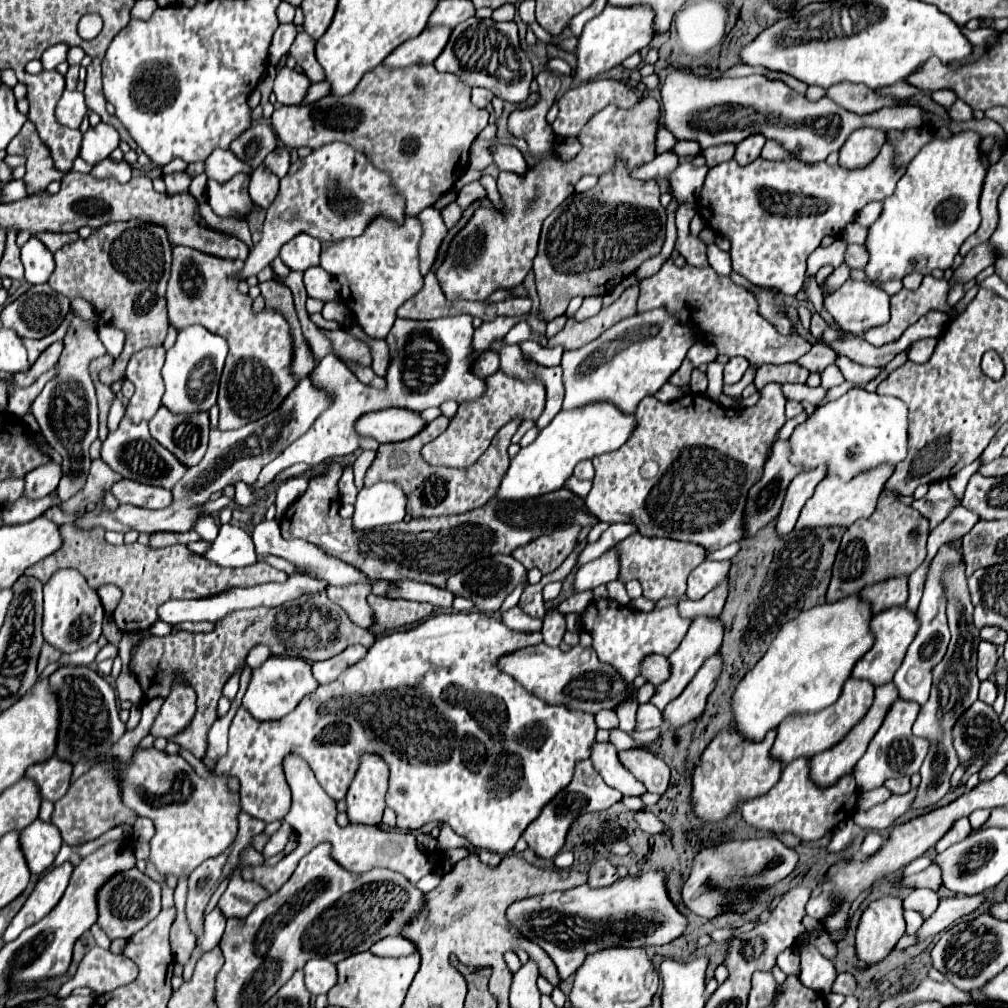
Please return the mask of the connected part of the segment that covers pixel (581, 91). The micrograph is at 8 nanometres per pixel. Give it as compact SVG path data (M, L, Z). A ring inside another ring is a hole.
M595 80L595 82L583 84L579 88L573 88L573 90L565 92L559 98L559 102L557 102L559 114L557 114L557 120L553 122L553 132L559 134L559 136L577 136L581 132L581 128L587 124L587 120L591 120L591 116L595 116L595 112L601 112L605 106L615 104L619 108L629 108L637 102L639 102L639 96L629 86L625 86L623 82Z

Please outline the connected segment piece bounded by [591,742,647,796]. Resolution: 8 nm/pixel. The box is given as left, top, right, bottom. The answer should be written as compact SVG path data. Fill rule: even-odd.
M597 742L593 746L593 752L591 752L591 762L595 766L595 770L603 776L603 780L619 790L623 796L641 796L645 794L645 786L635 780L635 776L631 776L631 772L627 772L627 768L623 768L623 764L619 762L619 756L617 756L617 750L611 742L607 744L601 744Z

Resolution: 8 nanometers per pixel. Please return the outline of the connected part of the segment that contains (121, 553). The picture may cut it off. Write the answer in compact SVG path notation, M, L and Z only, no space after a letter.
M63 524L61 536L63 536L63 548L43 558L35 566L27 568L25 576L35 576L41 584L45 584L53 576L55 570L75 568L85 576L87 584L91 584L91 588L95 590L103 584L115 584L123 592L113 614L113 620L121 632L149 629L149 626L153 626L159 619L157 609L167 600L207 598L207 596L217 596L219 592L227 588L247 588L247 586L257 586L265 582L283 582L289 578L285 572L275 570L267 562L265 564L255 562L253 566L225 570L201 556L191 554L185 544L175 544L175 546L167 546L159 550L151 546L141 546L139 542L111 546L103 538L105 536L103 528L83 530L83 528L77 528L75 524Z

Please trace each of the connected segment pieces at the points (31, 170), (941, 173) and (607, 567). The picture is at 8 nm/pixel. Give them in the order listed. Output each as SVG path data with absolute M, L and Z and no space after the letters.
M25 122L21 132L9 142L7 154L23 154L27 158L27 172L23 176L27 194L37 194L49 182L63 178L63 174L53 168L51 154L39 140L39 134L31 122Z
M967 130L951 136L949 140L931 140L925 144L919 154L909 162L905 176L897 182L895 192L883 202L881 218L869 228L867 250L869 264L865 266L865 274L871 280L887 282L901 280L905 274L917 270L921 274L929 274L931 270L947 270L953 267L953 261L961 244L979 228L979 196L983 188L987 168L981 162L981 134L975 130Z
M613 548L605 552L601 558L581 566L575 574L575 590L593 590L601 584L613 582L619 576L619 550Z

